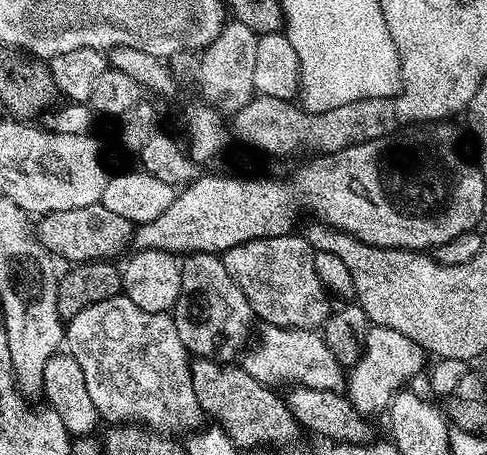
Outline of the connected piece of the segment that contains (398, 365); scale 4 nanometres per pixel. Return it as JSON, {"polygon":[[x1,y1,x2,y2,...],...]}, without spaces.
{"polygon":[[370,324,365,336,365,350,361,357,348,370,347,396,359,413,374,415,386,408,390,396,402,387,408,386,409,380,420,371,427,360,424,349,418,347,407,335,391,331,382,325]]}

